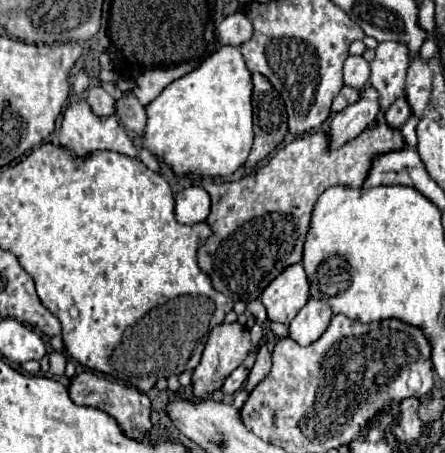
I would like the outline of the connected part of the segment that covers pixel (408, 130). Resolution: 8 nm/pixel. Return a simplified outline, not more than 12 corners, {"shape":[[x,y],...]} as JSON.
{"shape":[[416,117],[400,129],[408,149],[416,149]]}

